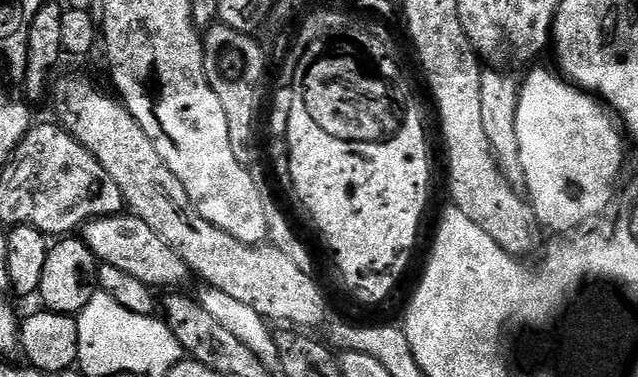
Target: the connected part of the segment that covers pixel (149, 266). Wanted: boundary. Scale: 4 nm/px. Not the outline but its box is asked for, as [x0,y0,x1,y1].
[81,213,189,289]

